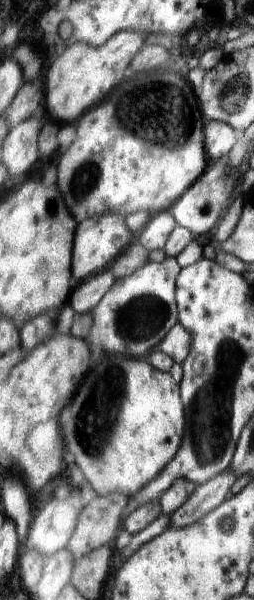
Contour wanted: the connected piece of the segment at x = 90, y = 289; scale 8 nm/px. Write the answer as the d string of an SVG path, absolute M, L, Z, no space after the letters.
M102 271L85 283L76 284L70 303L76 313L91 313L101 303L105 292L115 283L112 271Z

